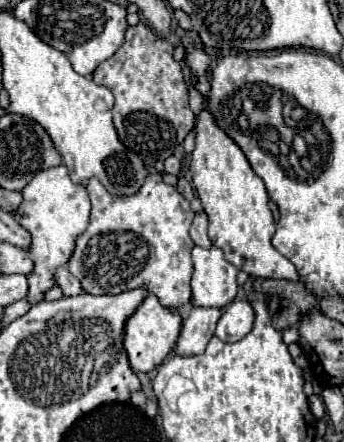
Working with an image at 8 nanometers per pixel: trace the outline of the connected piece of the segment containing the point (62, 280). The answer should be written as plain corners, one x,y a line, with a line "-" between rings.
65,265
55,271
55,279
57,279
57,285
63,289
65,295
79,295
79,293
83,293
83,287
81,287
79,279
73,277

